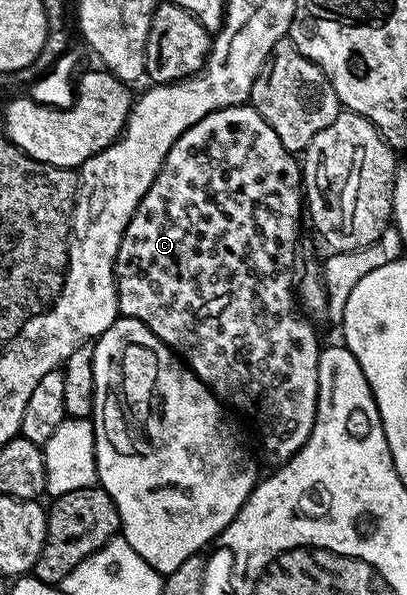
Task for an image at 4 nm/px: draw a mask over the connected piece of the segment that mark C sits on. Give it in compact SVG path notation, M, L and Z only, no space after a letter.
M252 104L232 105L215 111L195 127L191 127L173 144L159 175L151 183L147 195L139 203L127 231L119 243L117 265L113 270L117 276L117 312L122 317L139 319L158 337L167 348L173 350L194 375L230 410L238 409L253 420L261 432L260 456L276 467L290 461L304 447L313 430L317 414L317 392L319 391L319 359L322 346L317 345L314 322L299 308L295 300L295 271L297 265L297 240L301 237L303 221L303 169L298 158L279 143L279 135L271 131L269 124L253 110Z

